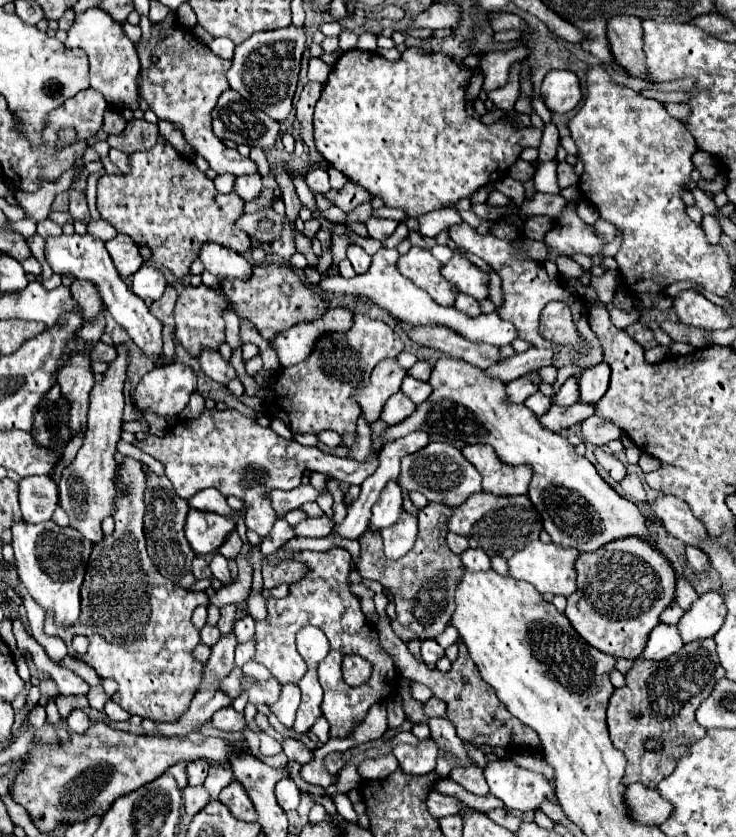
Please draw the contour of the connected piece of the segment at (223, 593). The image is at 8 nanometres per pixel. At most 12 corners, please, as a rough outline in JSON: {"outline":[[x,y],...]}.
{"outline":[[254,546],[236,558],[244,570],[238,582],[222,586],[210,604],[224,606],[246,600],[252,586],[254,568],[248,560]]}

